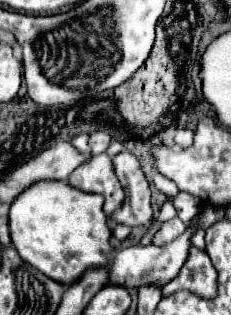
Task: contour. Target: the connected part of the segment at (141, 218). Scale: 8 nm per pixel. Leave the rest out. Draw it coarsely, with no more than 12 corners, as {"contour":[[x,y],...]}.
{"contour":[[130,151],[114,157],[114,171],[132,217],[112,221],[128,227],[154,223],[150,187]]}

